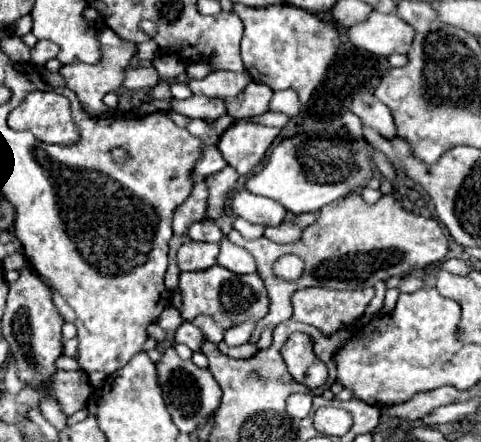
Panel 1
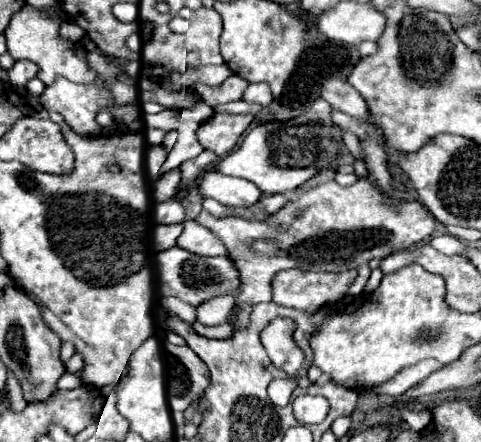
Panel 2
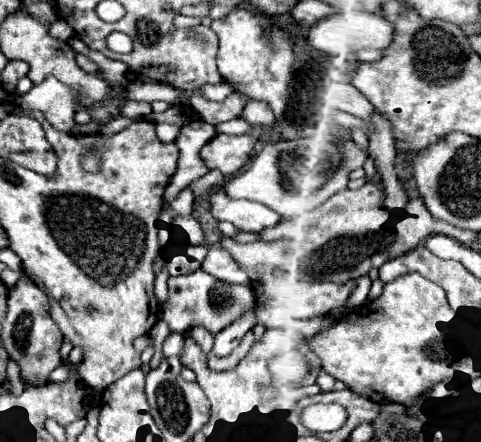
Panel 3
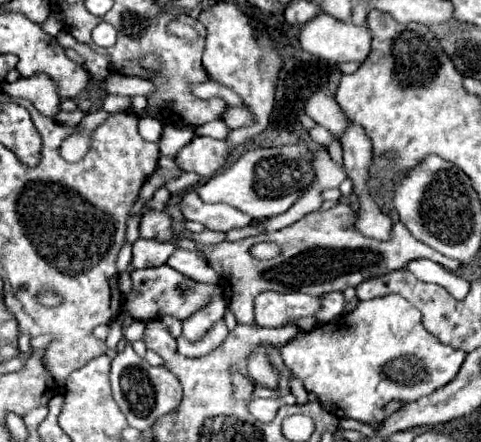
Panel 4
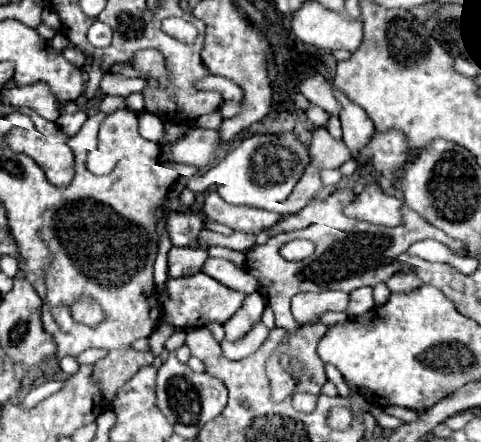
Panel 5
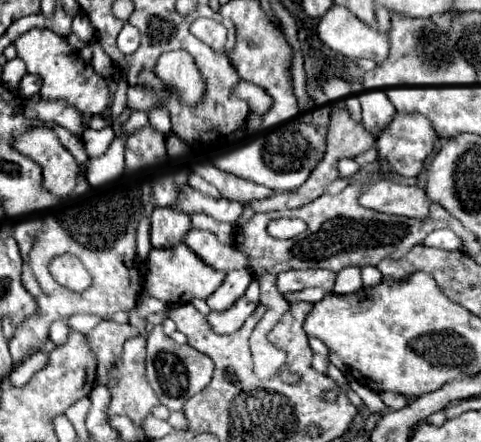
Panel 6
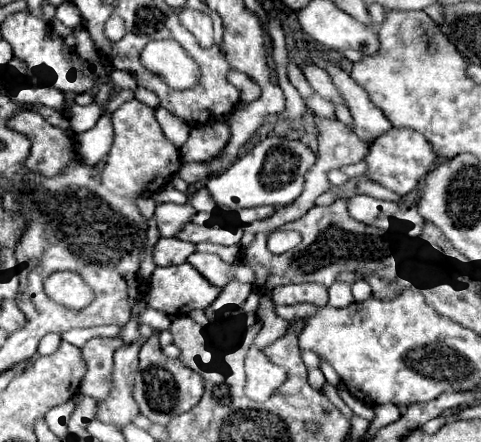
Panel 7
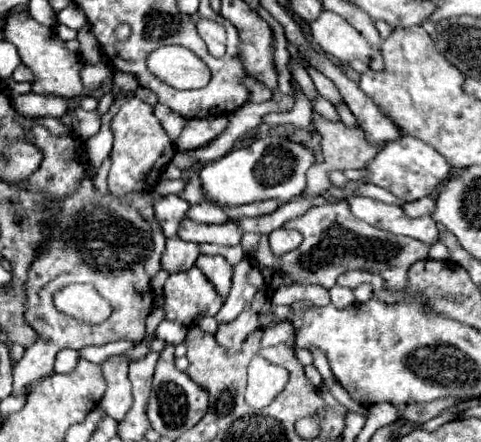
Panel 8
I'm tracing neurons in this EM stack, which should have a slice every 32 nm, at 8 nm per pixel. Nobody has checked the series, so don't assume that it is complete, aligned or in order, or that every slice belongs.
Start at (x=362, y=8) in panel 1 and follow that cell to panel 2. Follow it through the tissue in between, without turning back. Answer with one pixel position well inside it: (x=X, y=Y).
(x=316, y=2)

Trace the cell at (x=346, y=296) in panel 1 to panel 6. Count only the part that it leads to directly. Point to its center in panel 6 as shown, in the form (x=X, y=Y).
(x=293, y=280)

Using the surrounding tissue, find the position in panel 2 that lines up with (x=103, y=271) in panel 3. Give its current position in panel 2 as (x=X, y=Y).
(x=99, y=272)

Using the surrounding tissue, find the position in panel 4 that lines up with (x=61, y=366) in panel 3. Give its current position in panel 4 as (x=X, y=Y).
(x=21, y=356)

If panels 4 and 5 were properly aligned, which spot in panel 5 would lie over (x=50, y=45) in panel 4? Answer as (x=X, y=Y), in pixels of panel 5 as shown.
(x=46, y=47)

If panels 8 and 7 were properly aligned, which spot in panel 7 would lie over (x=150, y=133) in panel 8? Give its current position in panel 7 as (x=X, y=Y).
(x=153, y=139)

